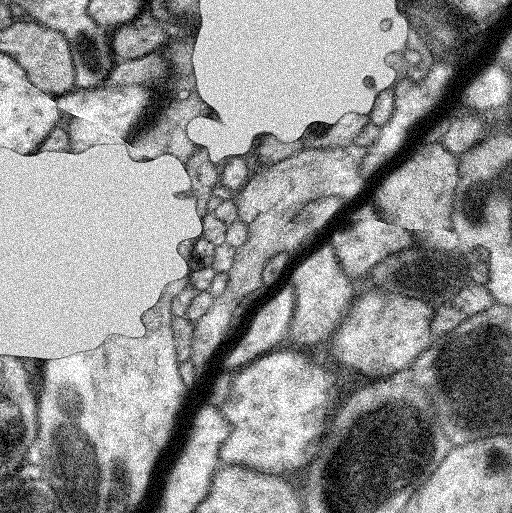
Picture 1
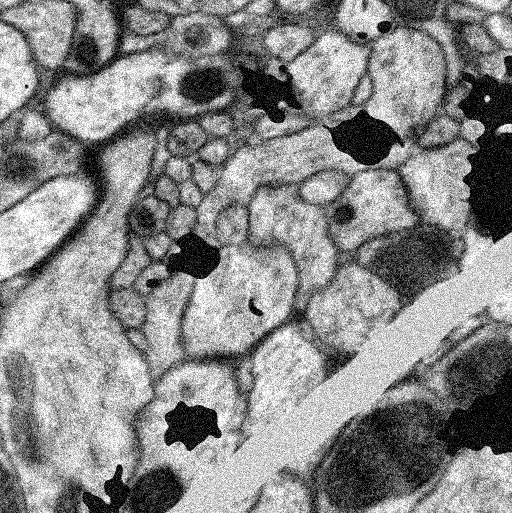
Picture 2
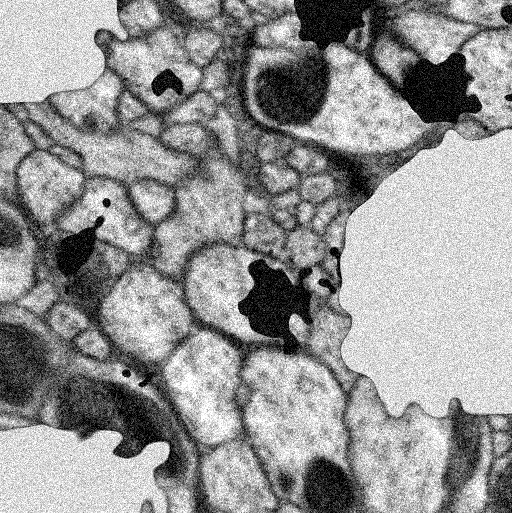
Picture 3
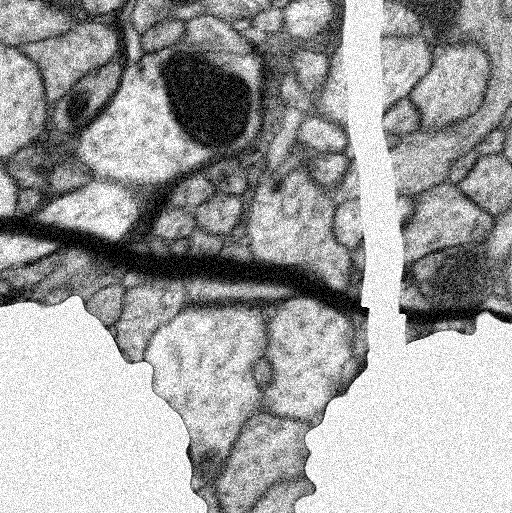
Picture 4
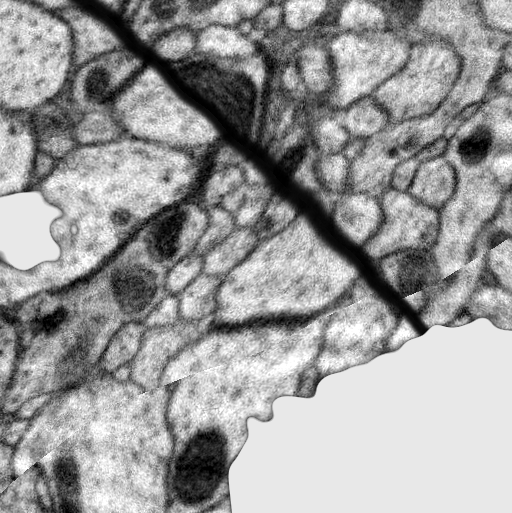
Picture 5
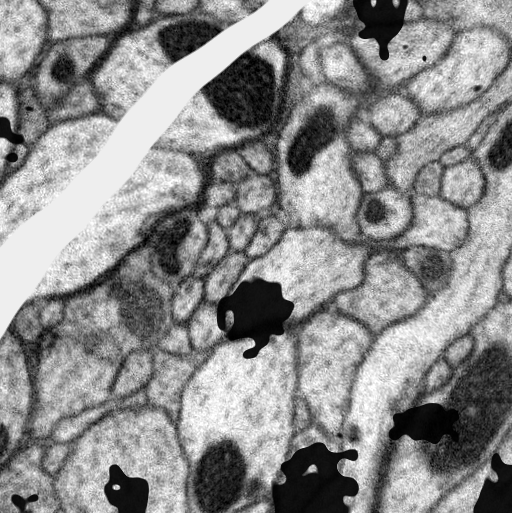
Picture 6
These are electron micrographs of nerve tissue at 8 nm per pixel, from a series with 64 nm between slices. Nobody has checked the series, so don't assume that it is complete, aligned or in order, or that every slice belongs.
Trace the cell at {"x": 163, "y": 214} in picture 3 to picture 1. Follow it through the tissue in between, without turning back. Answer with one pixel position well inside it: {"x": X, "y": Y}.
{"x": 315, "y": 217}

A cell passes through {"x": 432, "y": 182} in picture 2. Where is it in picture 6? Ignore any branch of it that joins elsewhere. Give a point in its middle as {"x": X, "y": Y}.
{"x": 464, "y": 185}

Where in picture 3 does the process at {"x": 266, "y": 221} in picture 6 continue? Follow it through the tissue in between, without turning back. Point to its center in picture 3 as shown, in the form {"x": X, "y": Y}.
{"x": 260, "y": 233}

